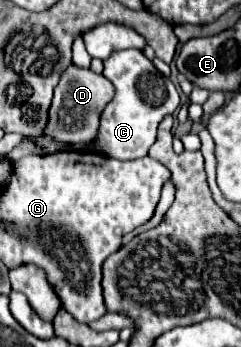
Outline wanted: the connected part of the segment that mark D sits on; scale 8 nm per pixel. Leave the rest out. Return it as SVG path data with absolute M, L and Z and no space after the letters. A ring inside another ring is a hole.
M70 65L62 73L60 83L54 89L54 101L50 107L50 121L48 121L48 131L46 131L48 137L38 139L38 143L48 153L54 153L56 147L50 139L66 141L70 145L92 141L100 127L100 113L104 111L104 105L108 105L108 101L112 101L112 97L114 97L114 85L104 75L98 75L92 69L82 69L82 67Z

